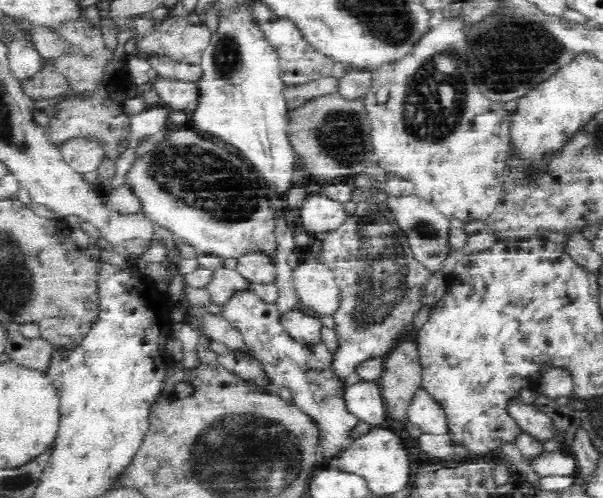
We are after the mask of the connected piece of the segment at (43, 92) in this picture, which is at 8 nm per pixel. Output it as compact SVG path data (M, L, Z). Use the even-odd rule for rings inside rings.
M43 67L27 80L19 81L22 92L31 100L55 98L63 92L63 78L51 67Z

